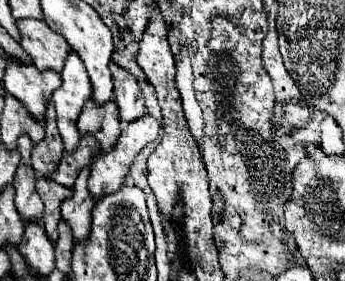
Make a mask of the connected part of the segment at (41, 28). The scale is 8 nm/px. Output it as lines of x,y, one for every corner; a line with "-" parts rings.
32,18
18,20
18,30
22,34
20,46
28,52
36,68
62,72
70,46
64,38
60,38
60,34
52,32
44,20

